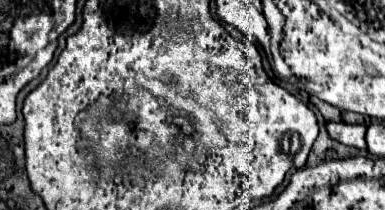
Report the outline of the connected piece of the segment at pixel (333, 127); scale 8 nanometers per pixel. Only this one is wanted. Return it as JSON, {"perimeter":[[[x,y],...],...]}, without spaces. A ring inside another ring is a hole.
{"perimeter":[[[327,122],[327,132],[333,140],[345,144],[345,146],[353,146],[359,150],[365,150],[365,126],[359,124],[345,124],[345,122]]]}

